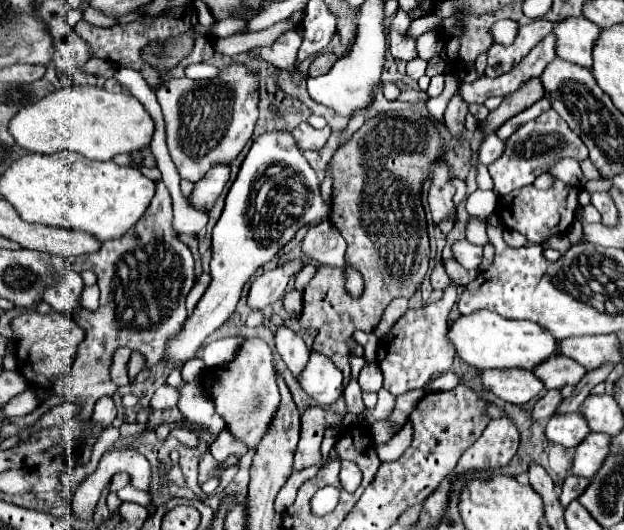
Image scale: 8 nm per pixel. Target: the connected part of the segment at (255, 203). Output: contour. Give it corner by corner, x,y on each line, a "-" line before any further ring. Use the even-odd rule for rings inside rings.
291,131
259,135
241,163
239,175
227,193
223,213
213,229
213,281
197,303
193,315
185,321
181,333
169,341
165,353
167,359
173,363
193,359
203,341
231,317
241,297
241,289
251,275
271,261
277,251
293,239
299,227
321,223
325,213
327,209
321,201
317,175
301,155

